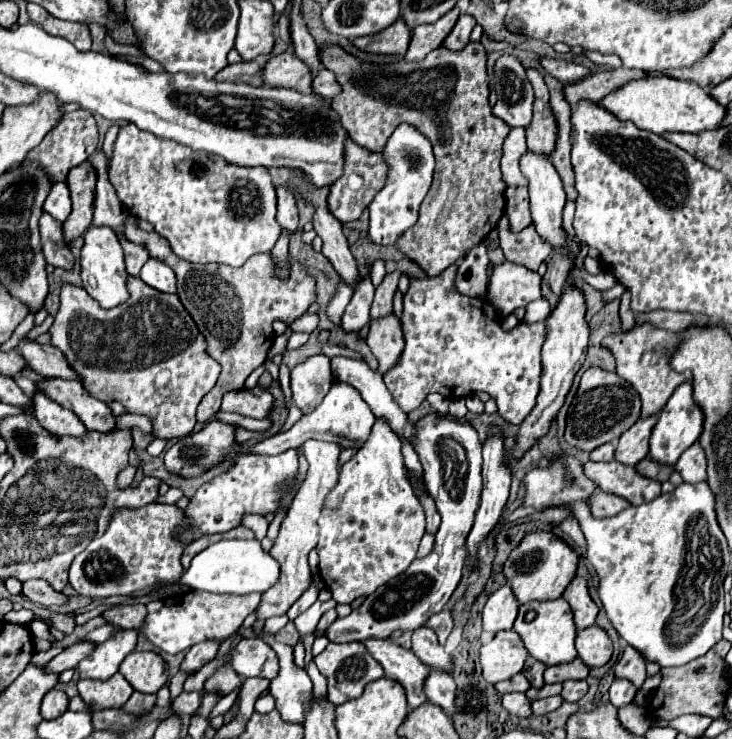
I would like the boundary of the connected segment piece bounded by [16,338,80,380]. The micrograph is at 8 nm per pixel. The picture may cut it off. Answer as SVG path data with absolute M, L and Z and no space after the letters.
M24 338L16 350L26 358L32 370L44 378L52 376L64 380L80 380L80 376L70 368L66 356L50 344L38 344Z

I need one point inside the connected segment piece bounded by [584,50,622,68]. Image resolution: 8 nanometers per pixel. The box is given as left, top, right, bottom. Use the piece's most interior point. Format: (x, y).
(610, 61)

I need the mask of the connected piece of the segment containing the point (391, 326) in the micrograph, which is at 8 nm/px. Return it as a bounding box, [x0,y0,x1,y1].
[366,314,404,374]

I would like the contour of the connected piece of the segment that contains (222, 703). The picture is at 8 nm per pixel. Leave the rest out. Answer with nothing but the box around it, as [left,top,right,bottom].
[208,690,238,720]

